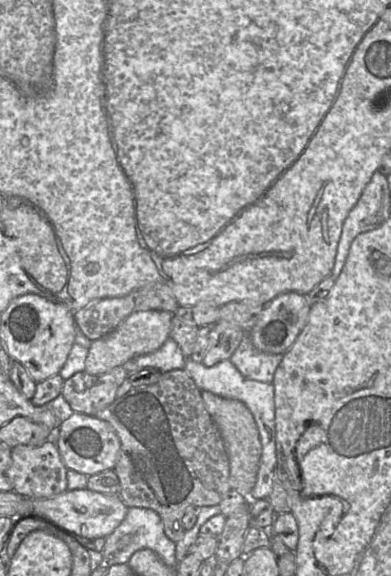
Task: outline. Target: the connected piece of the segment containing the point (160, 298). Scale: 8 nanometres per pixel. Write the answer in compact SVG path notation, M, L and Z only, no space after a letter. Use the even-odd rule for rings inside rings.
M151 283L148 284L138 290L133 292L118 296L118 297L107 297L103 299L98 299L96 301L91 302L89 305L76 310L73 312L74 321L76 324L76 332L77 327L83 333L83 335L91 340L92 342L103 337L104 335L112 332L116 329L128 316L130 316L134 312L143 311L143 310L164 310L168 311L172 314L178 309L179 303L172 292L171 288L165 284L156 284Z

